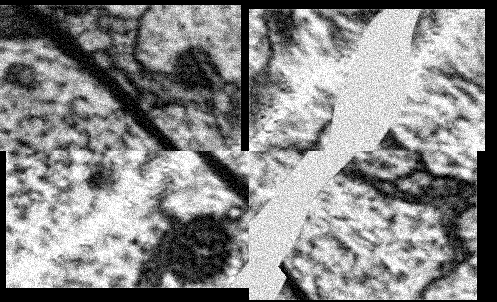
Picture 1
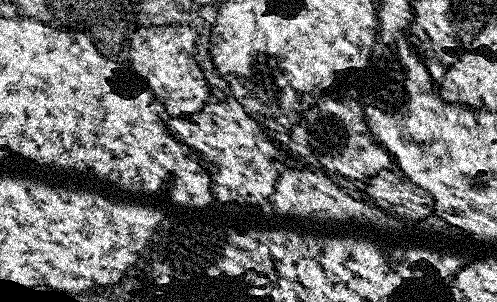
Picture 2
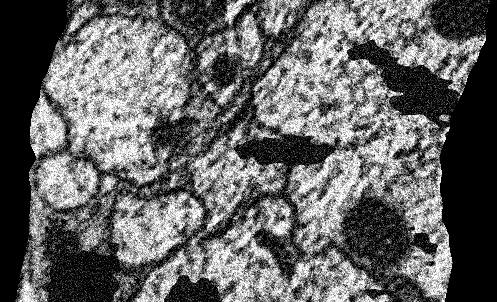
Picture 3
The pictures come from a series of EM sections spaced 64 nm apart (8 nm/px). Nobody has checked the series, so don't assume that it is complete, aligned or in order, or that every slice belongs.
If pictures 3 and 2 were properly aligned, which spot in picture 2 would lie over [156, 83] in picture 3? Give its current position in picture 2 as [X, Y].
[313, 49]

